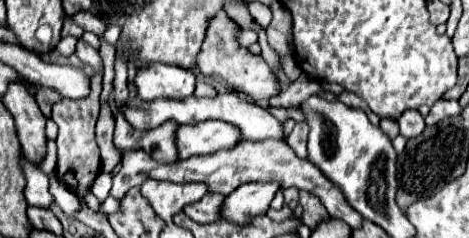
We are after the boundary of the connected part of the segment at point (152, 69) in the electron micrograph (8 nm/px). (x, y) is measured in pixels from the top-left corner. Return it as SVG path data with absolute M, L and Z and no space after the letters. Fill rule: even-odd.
M151 63L135 73L133 85L143 99L185 99L195 91L195 75L175 65Z

